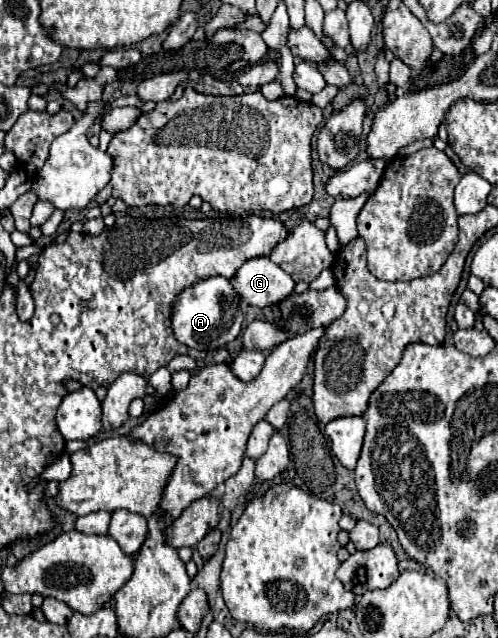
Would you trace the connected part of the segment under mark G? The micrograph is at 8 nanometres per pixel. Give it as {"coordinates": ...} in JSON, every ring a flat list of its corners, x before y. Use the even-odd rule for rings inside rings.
{"coordinates":[[269,257,245,261,233,279,233,289,247,305,269,307,293,291,295,281]]}

